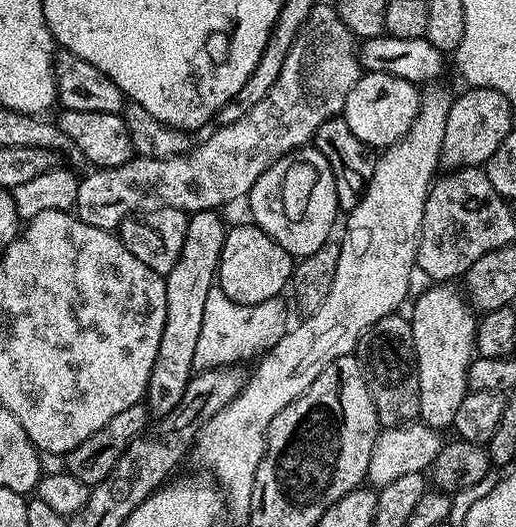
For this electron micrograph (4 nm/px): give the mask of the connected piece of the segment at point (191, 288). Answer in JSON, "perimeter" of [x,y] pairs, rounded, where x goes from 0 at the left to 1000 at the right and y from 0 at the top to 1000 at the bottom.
{"perimeter":[[[422,400],[366,406],[364,438],[357,446],[357,471],[349,476],[349,491],[341,491],[341,507],[333,507],[333,514],[318,520],[318,636],[310,636],[310,666],[302,666],[302,689],[295,689],[295,712],[287,719],[279,755],[285,778],[300,793],[326,787],[326,780],[333,780],[341,765],[357,757],[357,742],[378,706],[380,643],[388,643],[388,613],[395,613],[395,575],[403,567],[403,552],[419,541],[422,501],[442,433],[440,421],[430,421],[430,408]]]}

